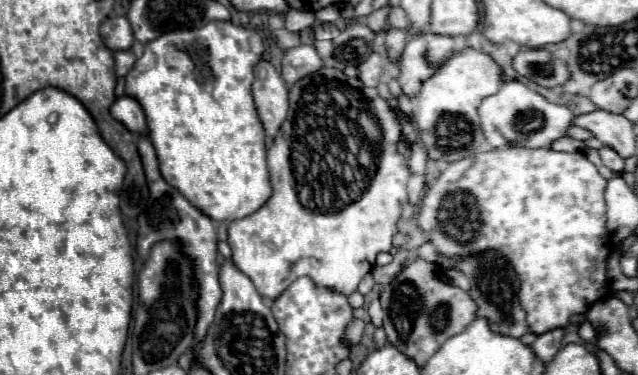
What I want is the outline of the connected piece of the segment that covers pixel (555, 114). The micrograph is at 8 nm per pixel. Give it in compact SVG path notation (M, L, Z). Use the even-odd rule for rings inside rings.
M504 81L500 91L486 97L482 105L478 107L480 115L480 127L484 131L486 141L494 147L506 147L506 145L520 145L520 147L550 147L552 141L560 139L566 129L572 123L572 111L562 105L554 105L546 101L542 95L532 91L520 81Z

